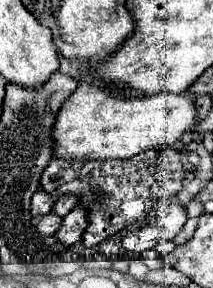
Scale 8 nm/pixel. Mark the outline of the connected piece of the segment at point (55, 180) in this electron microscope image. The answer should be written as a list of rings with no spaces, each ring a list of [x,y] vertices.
[[[162,146],[160,150],[144,150],[144,154],[126,158],[124,162],[52,160],[42,174],[42,190],[56,196],[78,194],[78,204],[88,208],[90,218],[90,226],[82,236],[82,244],[92,248],[126,226],[142,220],[158,202],[174,198],[176,192],[182,190],[184,174],[186,172],[180,162],[180,154],[170,146]]]

